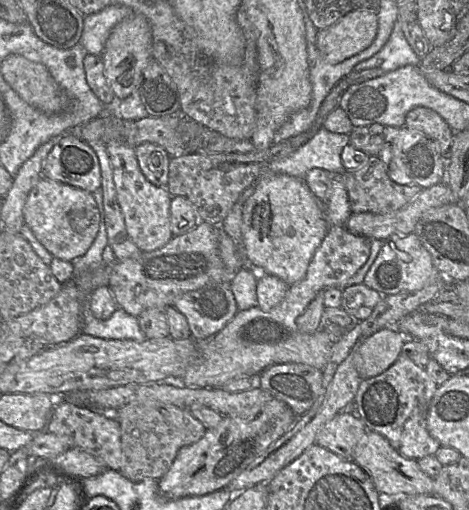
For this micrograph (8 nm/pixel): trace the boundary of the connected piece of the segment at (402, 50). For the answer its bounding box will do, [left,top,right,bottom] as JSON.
[353,21,421,72]

